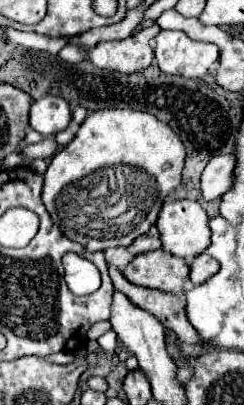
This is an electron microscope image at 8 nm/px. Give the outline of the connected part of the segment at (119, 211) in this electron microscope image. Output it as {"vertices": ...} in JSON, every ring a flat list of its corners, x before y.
{"vertices":[[98,109,86,117,74,139,60,149,44,173,44,205,54,225,90,251,128,247,158,219,164,197,182,181,186,147,158,117,124,109]]}

